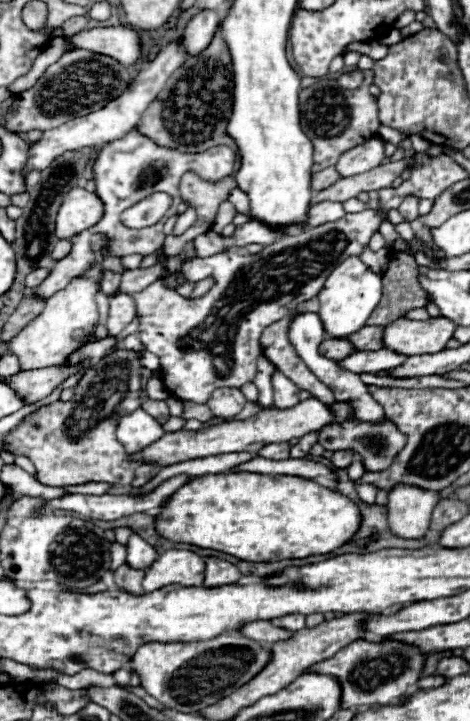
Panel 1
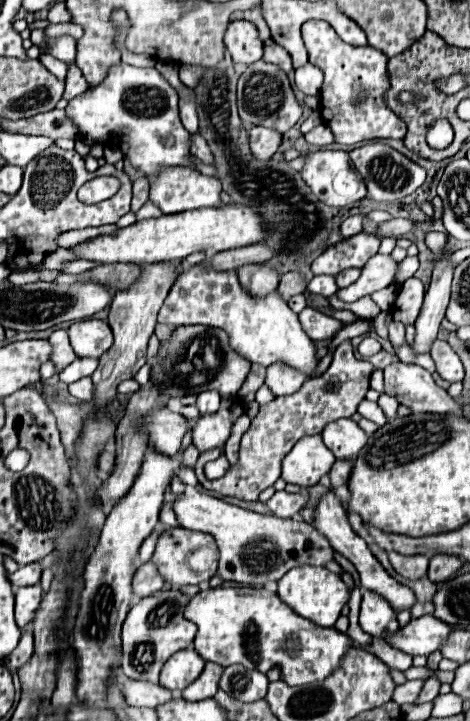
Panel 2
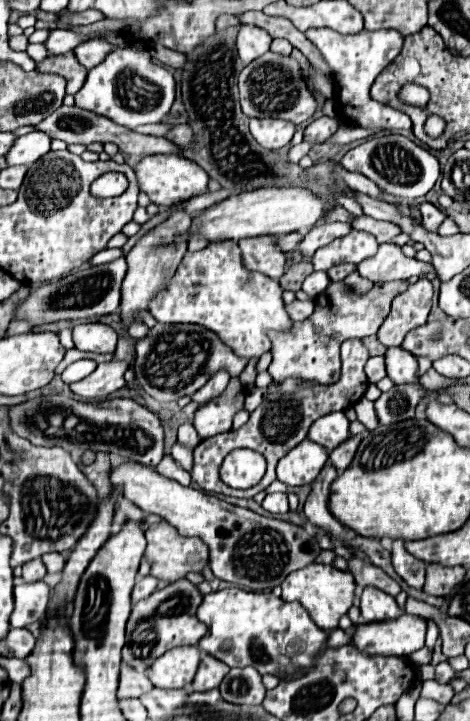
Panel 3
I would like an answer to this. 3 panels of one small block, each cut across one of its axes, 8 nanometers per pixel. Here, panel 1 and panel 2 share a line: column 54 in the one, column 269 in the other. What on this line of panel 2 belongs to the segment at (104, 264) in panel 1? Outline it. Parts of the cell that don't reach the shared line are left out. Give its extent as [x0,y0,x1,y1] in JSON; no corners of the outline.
[158,262,316,378]

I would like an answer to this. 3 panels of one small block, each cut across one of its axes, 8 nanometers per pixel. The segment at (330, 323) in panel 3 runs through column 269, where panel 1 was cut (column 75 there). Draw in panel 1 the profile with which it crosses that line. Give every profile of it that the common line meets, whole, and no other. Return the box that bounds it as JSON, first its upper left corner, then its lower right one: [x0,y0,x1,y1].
[8,366,80,404]

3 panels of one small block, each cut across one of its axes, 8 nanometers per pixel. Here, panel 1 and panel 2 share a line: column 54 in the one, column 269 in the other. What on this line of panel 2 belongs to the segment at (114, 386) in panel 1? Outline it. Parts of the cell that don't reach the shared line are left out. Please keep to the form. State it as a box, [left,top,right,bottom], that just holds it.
[196,340,374,502]

